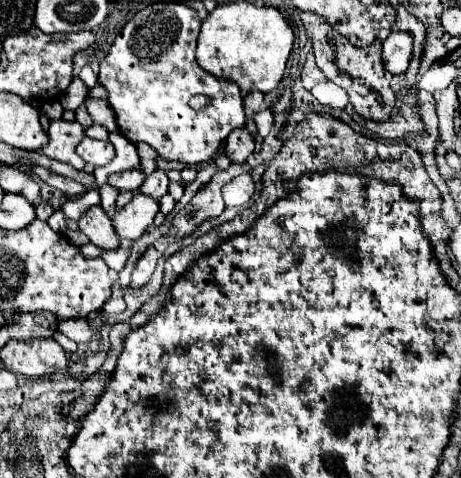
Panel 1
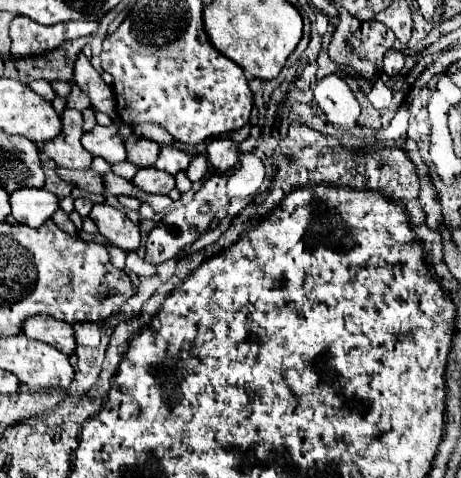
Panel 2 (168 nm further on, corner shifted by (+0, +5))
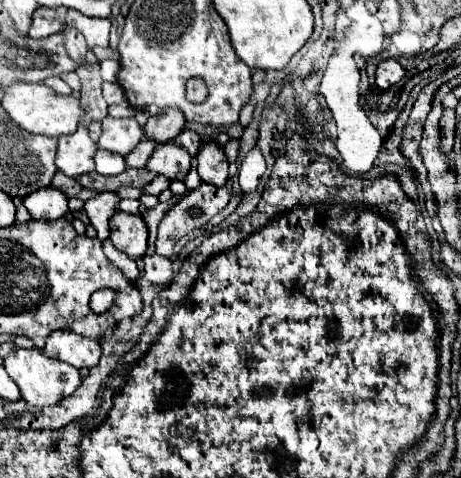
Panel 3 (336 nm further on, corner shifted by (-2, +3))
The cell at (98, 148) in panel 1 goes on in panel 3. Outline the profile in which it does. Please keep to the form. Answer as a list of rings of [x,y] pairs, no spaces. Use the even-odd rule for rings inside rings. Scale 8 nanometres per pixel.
[[[110,118],[102,120],[102,136],[98,148],[126,156],[144,138],[142,126],[134,118]]]

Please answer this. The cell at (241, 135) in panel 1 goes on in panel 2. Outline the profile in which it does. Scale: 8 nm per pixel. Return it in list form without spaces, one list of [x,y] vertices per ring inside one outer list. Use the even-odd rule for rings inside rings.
[[[216,138],[210,140],[206,146],[206,156],[214,172],[224,174],[226,170],[234,168],[238,162],[238,144],[228,138]]]

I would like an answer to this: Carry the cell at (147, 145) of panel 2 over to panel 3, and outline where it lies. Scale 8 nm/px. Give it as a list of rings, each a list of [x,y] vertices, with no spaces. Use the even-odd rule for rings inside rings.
[[[170,108],[170,110],[164,110],[156,116],[150,116],[146,126],[144,126],[144,134],[152,140],[156,140],[158,144],[162,142],[170,142],[174,140],[174,136],[184,128],[184,116],[180,110],[176,108]]]

